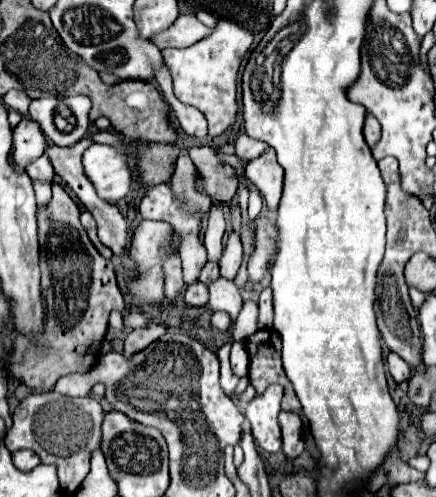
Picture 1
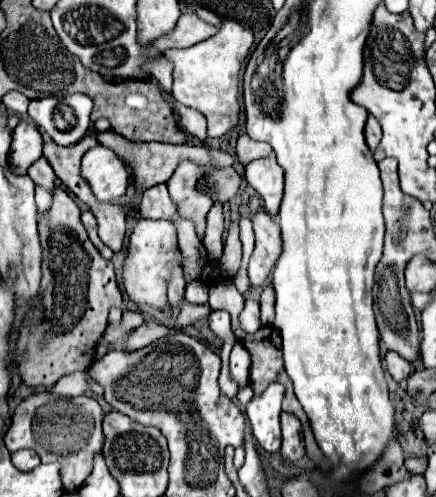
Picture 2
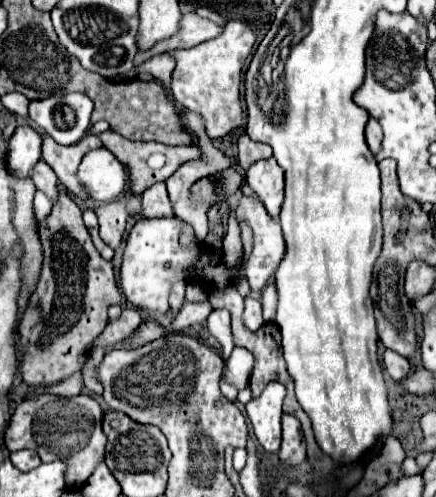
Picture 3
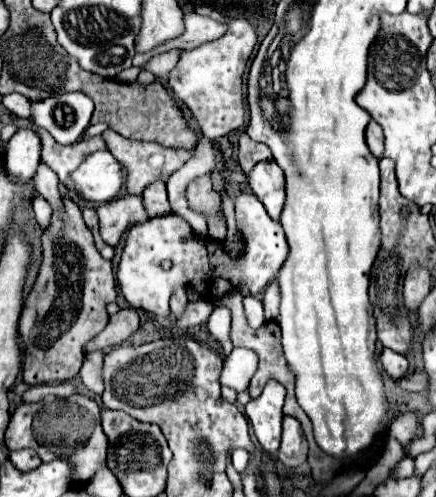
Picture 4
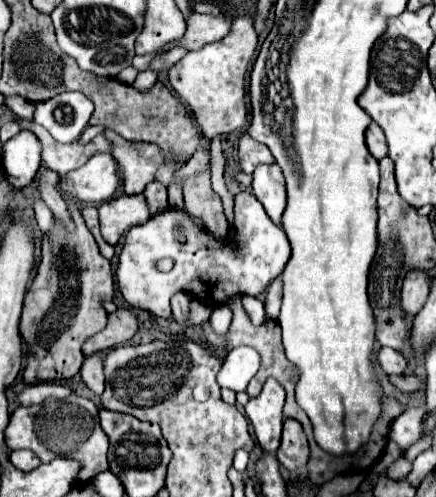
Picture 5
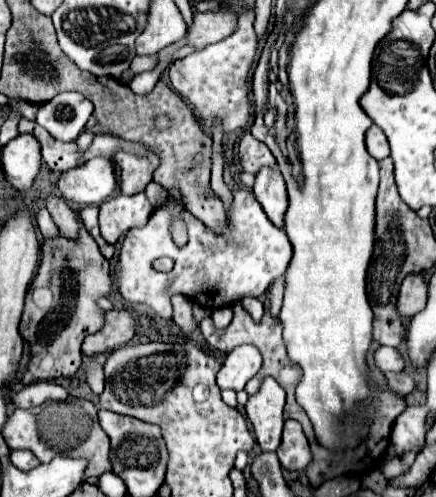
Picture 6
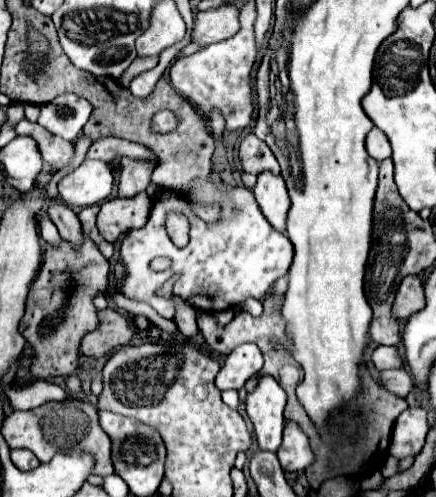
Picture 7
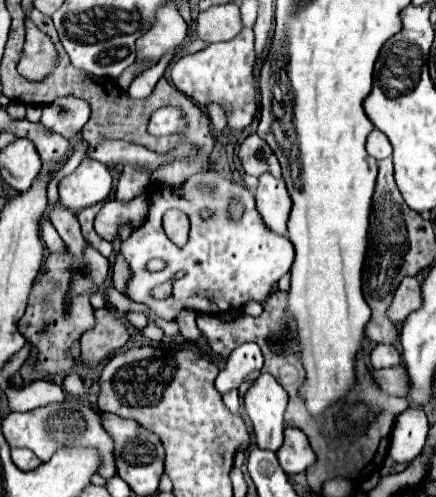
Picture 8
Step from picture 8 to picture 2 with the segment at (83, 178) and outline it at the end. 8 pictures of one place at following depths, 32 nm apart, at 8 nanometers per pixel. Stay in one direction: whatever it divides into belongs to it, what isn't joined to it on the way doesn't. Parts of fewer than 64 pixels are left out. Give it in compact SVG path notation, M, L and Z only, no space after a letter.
M96 146L84 154L80 176L84 176L100 202L116 202L126 194L130 182L126 164L106 146Z

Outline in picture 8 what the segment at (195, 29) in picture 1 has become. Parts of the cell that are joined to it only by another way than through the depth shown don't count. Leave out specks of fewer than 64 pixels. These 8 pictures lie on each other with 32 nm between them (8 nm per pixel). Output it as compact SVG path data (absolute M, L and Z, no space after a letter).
M230 2L222 6L212 6L206 12L198 14L196 20L196 34L198 38L206 42L222 42L222 40L232 40L234 36L240 34L242 30L242 18L240 18L240 8Z

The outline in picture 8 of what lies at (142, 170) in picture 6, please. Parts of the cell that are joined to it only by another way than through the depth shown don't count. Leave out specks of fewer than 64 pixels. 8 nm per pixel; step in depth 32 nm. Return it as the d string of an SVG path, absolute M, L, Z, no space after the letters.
M124 166L124 172L116 186L116 200L128 202L128 200L144 194L144 188L148 188L148 184L150 184L150 174L146 170Z

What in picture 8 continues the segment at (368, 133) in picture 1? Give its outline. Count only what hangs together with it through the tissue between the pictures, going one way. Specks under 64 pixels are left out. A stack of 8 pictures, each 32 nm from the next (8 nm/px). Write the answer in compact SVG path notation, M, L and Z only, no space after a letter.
M372 130L370 132L370 136L366 140L366 150L376 160L384 160L384 158L392 156L392 144L386 138L386 134L382 134L380 130Z

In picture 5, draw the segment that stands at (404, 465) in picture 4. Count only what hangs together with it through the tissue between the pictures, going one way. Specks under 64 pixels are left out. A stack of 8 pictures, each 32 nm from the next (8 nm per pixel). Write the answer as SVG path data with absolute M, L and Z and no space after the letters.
M402 456L388 467L386 476L393 480L402 479L411 472L411 469L412 463Z

